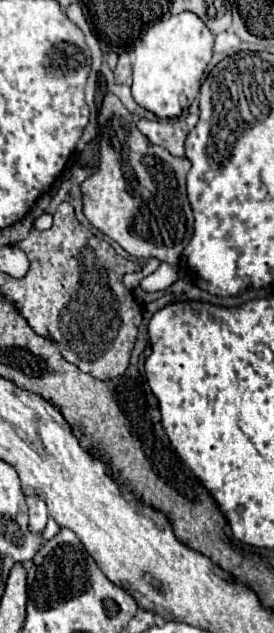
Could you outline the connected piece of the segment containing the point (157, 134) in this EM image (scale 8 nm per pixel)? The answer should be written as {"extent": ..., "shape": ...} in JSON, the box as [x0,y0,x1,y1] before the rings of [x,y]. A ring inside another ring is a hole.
{"extent":[138,115,198,157],"shape":[[[186,115],[186,117],[174,117],[174,119],[140,119],[138,129],[150,139],[154,145],[166,147],[172,155],[182,157],[184,155],[184,141],[186,135],[194,129],[198,123],[198,115]]]}

